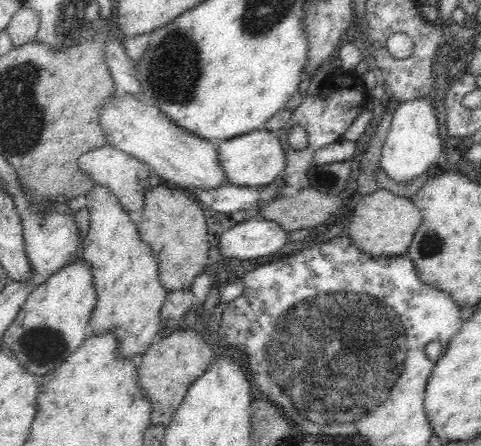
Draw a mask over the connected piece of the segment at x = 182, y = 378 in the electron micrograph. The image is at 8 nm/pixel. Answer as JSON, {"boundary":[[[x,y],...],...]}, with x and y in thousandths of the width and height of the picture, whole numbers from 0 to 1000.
{"boundary":[[[395,735],[366,740],[341,758],[324,758],[289,800],[287,848],[299,886],[318,910],[314,951],[339,951],[347,957],[366,915],[383,897],[391,865],[416,839],[424,839],[437,807],[447,798],[443,762],[439,758],[437,767],[432,760],[424,747]]]}

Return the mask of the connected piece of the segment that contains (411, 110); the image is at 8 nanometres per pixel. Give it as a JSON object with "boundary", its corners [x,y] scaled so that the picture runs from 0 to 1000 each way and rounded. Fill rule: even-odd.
{"boundary":[[[892,215],[848,220],[848,224],[819,231],[823,240],[817,249],[811,291],[794,327],[790,377],[815,399],[815,406],[844,410],[881,390],[906,363],[921,341],[919,314],[906,238]]]}

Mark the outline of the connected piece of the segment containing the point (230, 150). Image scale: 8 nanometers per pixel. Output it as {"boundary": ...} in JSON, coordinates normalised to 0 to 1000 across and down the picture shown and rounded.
{"boundary":[[[559,289],[524,291],[518,300],[453,318],[453,357],[482,415],[555,419],[590,381],[595,343],[582,305]]]}

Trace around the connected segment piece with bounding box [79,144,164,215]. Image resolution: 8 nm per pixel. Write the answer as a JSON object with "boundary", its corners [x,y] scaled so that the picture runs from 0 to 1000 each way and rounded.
{"boundary":[[[225,323],[173,343],[166,350],[164,370],[175,386],[187,390],[195,410],[225,419],[241,437],[256,469],[279,482],[285,482],[299,462],[299,435],[341,408],[301,363]]]}

